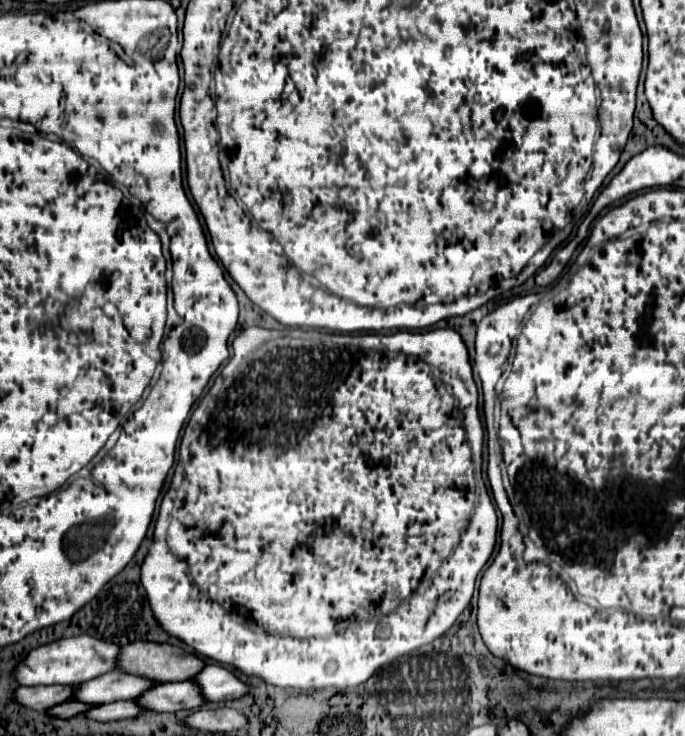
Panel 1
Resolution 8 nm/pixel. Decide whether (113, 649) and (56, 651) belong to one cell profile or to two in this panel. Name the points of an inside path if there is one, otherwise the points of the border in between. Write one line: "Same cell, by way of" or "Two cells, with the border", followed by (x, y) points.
Same cell, by way of (80, 642), (56, 652)

